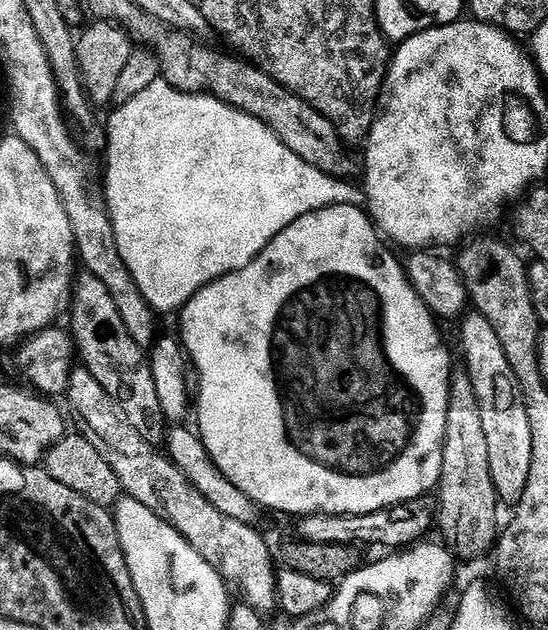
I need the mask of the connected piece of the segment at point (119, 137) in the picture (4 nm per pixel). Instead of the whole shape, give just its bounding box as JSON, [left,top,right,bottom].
[104,78,360,313]

